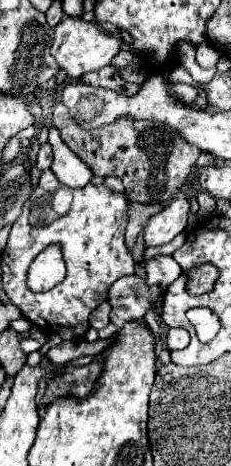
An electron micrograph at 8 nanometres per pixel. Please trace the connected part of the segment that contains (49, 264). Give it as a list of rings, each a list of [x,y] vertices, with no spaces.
[[[60,244],[44,248],[28,270],[28,288],[32,292],[46,292],[66,278],[66,264]]]

